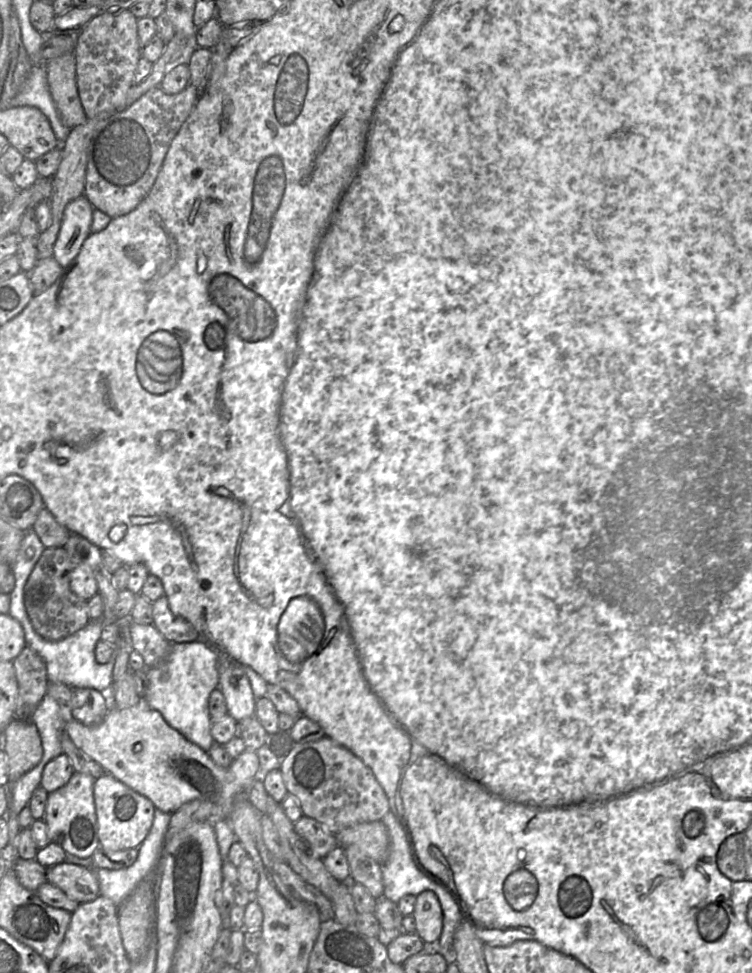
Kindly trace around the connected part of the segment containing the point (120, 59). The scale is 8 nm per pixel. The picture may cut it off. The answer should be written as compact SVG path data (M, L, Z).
M129 9L101 11L77 35L74 50L76 82L79 98L88 119L117 112L125 102L129 89L134 85L134 73L142 57L137 21Z

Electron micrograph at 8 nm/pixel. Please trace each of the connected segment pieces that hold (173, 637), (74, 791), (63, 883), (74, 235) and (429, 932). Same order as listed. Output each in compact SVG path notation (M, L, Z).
M165 595L152 603L153 625L170 643L197 641L199 635L193 625L181 616L175 615Z
M74 771L65 785L47 796L43 820L47 825L49 840L58 843L65 853L78 858L90 858L100 846L93 797L94 781L91 775Z
M63 861L46 867L46 880L79 904L93 901L100 895L93 869L83 865Z
M85 195L72 200L65 207L52 255L62 268L74 260L90 235L93 209Z
M426 890L416 896L413 916L416 934L426 945L435 945L443 930L443 912L434 892Z

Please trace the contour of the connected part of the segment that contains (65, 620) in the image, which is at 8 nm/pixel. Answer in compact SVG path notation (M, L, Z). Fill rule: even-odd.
M45 548L24 586L24 604L29 620L35 632L47 641L61 640L82 629L91 620L87 601L70 589L70 575L74 567L65 548Z

